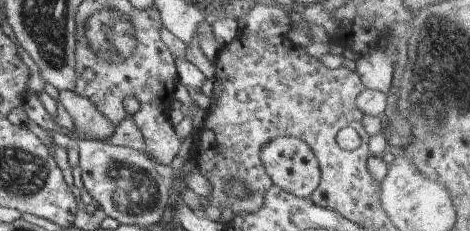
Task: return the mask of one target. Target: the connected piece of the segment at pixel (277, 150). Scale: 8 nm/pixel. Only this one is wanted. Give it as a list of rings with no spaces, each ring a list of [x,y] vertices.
[[[277,137],[265,143],[259,151],[259,159],[271,184],[294,197],[310,198],[319,184],[320,172],[311,149],[295,137]]]

